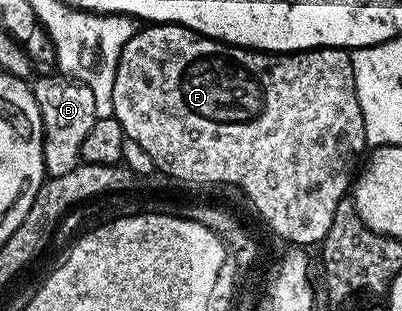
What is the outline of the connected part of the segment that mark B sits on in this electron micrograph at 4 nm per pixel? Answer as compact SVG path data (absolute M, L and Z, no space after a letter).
M63 74L55 75L44 76L31 85L34 98L40 103L40 117L44 123L44 171L48 176L70 174L70 170L81 163L82 142L98 118L90 86L79 84Z

